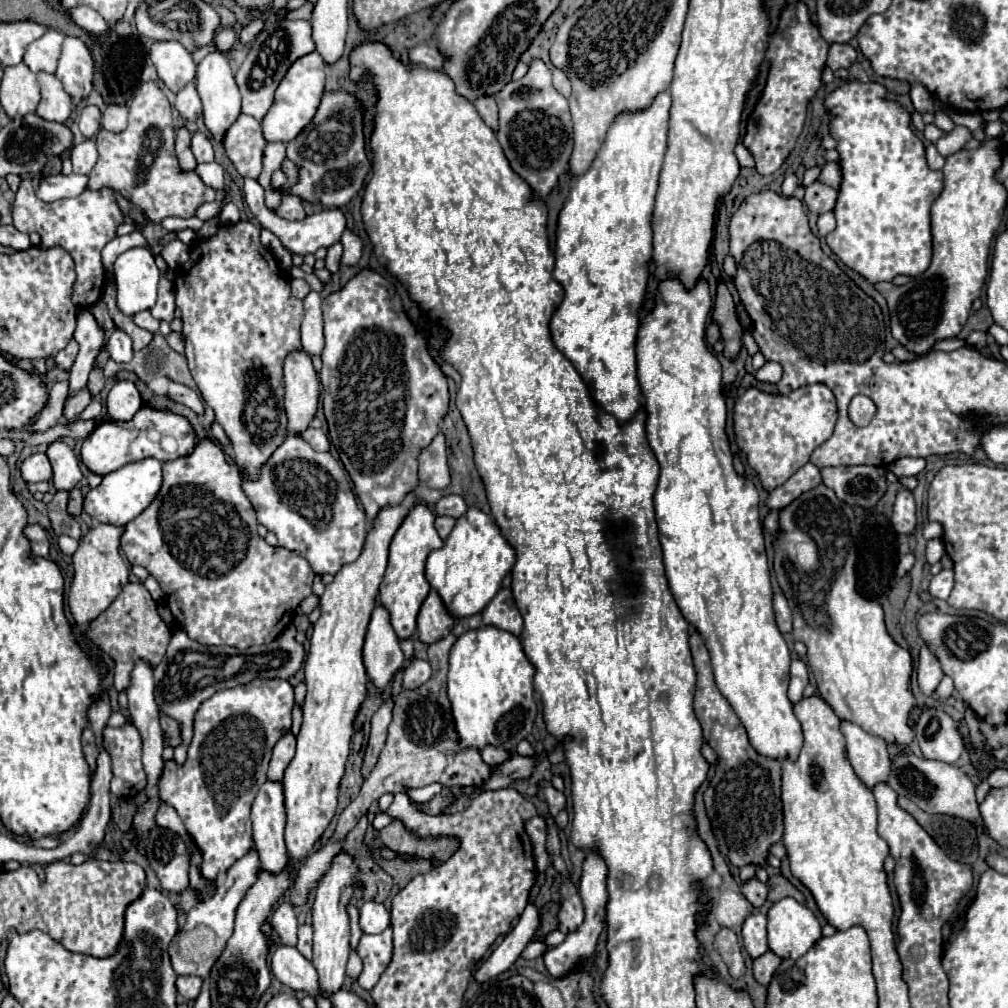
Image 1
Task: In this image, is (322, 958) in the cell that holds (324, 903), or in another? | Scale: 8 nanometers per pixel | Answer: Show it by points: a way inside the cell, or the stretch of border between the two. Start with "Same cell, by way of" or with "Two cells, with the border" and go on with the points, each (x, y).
Same cell, by way of (328, 923)

